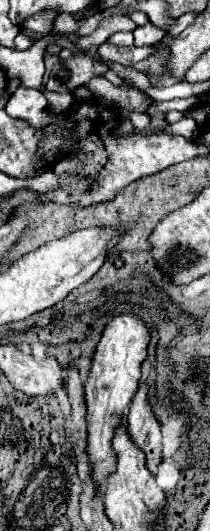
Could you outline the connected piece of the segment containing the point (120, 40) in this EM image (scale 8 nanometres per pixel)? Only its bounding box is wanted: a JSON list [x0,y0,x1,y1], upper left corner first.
[108,31,134,47]

